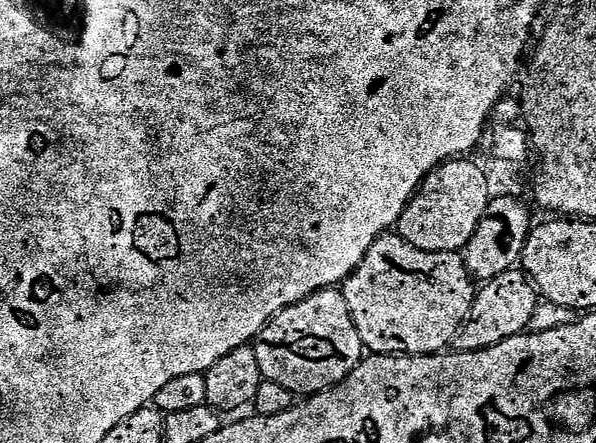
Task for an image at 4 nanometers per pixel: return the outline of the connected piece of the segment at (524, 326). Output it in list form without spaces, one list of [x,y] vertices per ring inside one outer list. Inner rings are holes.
[[[511,270],[493,276],[477,289],[474,305],[462,321],[462,326],[452,341],[453,347],[460,352],[479,352],[513,336],[521,336],[531,327],[530,319],[538,304],[540,305],[540,297],[525,272]]]

